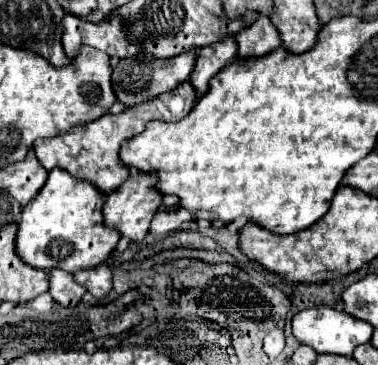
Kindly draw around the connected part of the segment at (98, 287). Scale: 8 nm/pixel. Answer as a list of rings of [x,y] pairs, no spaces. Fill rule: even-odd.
[[[106,262],[98,268],[90,268],[90,272],[78,272],[74,280],[82,284],[96,300],[104,300],[112,290],[112,270]]]

